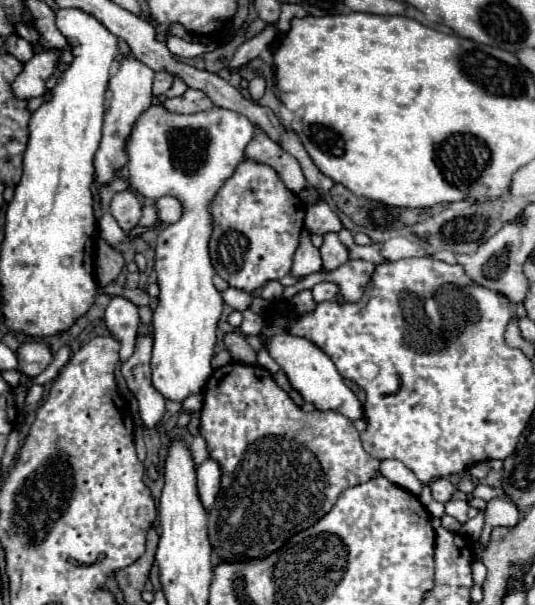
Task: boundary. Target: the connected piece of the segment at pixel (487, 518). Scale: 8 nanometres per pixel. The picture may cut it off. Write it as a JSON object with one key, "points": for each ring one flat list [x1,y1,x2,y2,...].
{"points":[[492,498,486,502,486,510,484,510,484,530,478,538,478,544,482,548,486,548,488,540,490,540,490,532,498,526,506,526,506,528,514,528,518,524,518,508,514,506,512,500,506,498]]}

